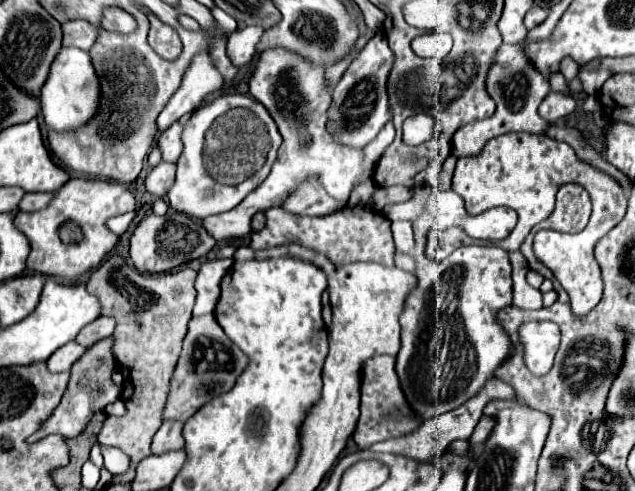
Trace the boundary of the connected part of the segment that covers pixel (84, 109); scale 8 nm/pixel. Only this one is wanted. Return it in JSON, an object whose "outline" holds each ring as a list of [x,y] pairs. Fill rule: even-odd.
{"outline":[[[63,47],[51,65],[51,75],[43,85],[39,101],[45,123],[51,131],[75,131],[77,127],[85,127],[101,109],[99,77],[95,75],[95,67],[91,63],[89,53]]]}

